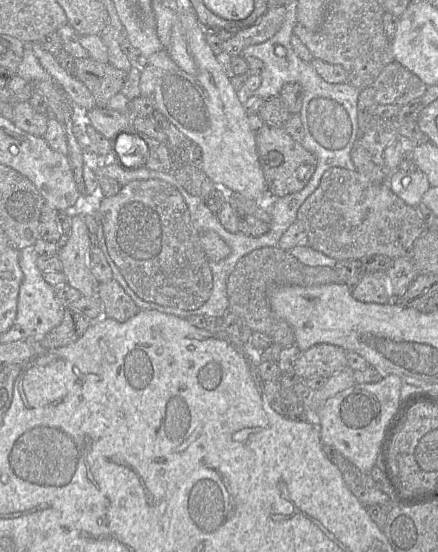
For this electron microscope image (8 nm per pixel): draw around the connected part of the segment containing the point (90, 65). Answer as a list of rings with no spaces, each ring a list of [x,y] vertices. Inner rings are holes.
[[[90,57],[75,60],[75,77],[90,90],[96,107],[108,107],[109,100],[121,91],[127,73]]]

